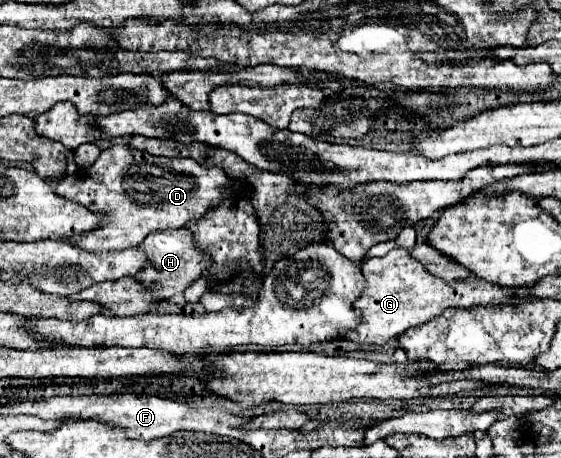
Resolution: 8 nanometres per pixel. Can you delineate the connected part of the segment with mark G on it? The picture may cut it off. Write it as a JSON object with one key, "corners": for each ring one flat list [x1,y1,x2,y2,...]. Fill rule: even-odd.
{"corners":[[391,249,385,257,371,257,361,267,367,287,363,289,363,295,355,301,355,309,361,311,361,323,351,329,343,331,341,337,355,341,355,343,367,343,367,345,385,345,389,339,395,339,403,335,409,327,419,327,435,317,441,315,445,309,455,307,473,307,473,305,491,305,491,303,507,303,509,301,509,289,489,285,483,279,473,281,455,281,445,283,443,279,437,279,429,275,423,265,409,255,407,249]]}

